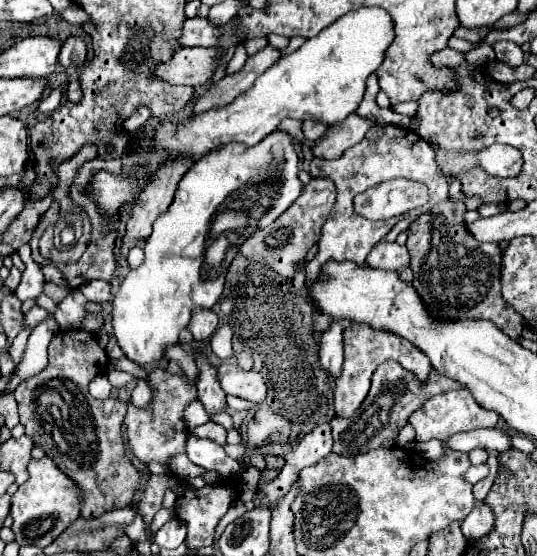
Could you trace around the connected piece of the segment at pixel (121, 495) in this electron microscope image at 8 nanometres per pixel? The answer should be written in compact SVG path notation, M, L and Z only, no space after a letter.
M72 330L60 331L48 346L48 364L40 373L20 383L16 387L16 401L20 423L26 425L26 435L34 439L38 447L46 451L46 455L58 465L62 473L66 473L80 487L84 495L82 517L92 519L100 517L118 507L132 505L136 489L142 481L142 471L134 467L130 457L126 455L126 445L122 439L122 419L126 415L126 405L122 401L98 401L88 393L90 381L108 365L108 355L94 339L94 333Z

